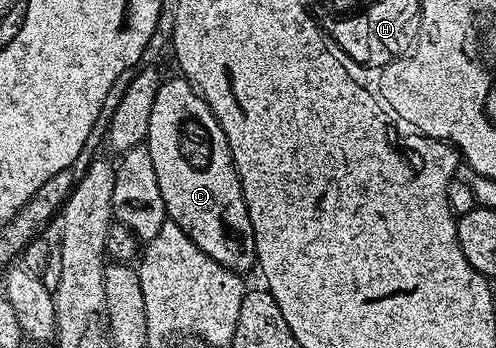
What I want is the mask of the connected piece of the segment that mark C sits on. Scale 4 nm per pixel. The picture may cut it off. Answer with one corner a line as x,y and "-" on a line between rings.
174,75
170,81
162,80
158,94
152,104
147,148
151,155
151,164
155,167
155,179
159,183
159,195
163,195
165,215
179,228
188,233
190,239
215,263
232,269
242,275
256,266
257,252
251,219
247,215
247,203
241,190
241,181
237,178
237,168
233,166
233,156
223,135
223,127
215,119
211,107
193,88
193,84
180,75

